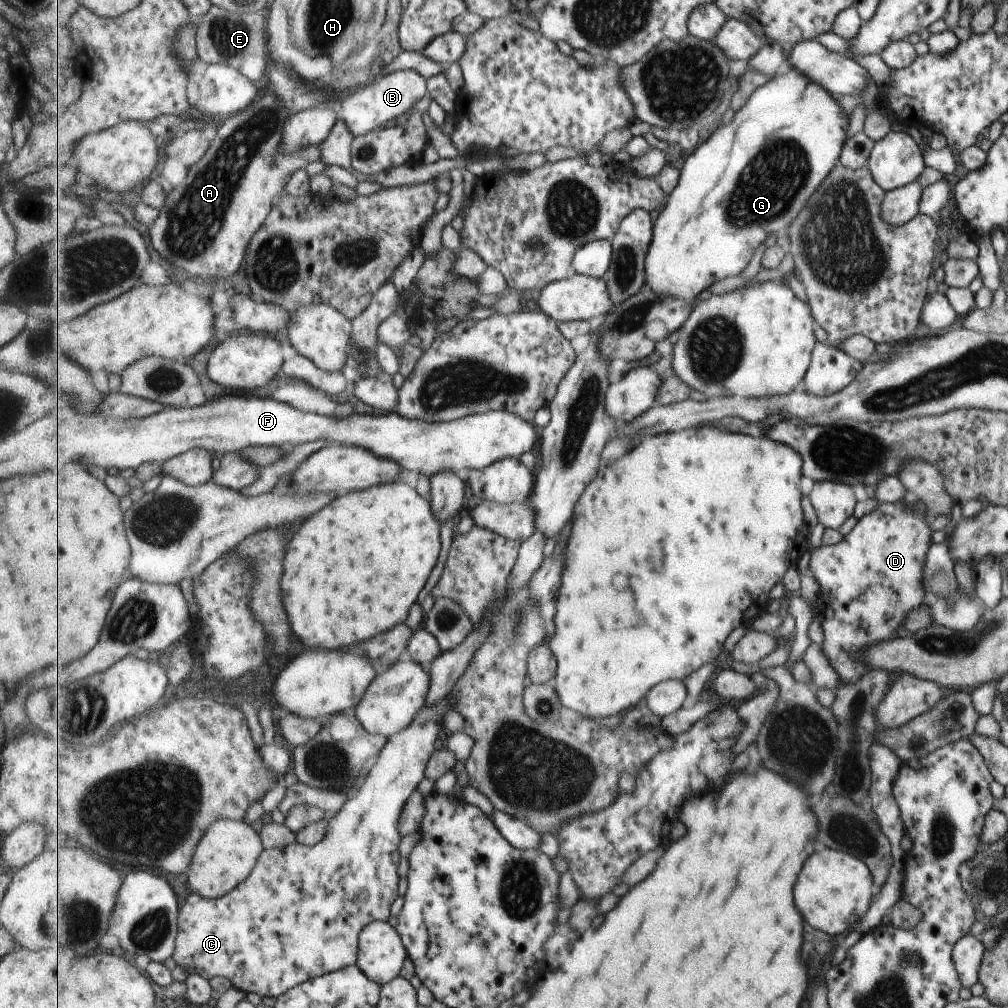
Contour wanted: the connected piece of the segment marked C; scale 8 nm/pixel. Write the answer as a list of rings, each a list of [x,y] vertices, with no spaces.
[[[449,695],[447,700],[441,703],[435,703],[432,707],[427,704],[422,708],[418,716],[409,725],[409,728],[394,734],[390,737],[374,763],[370,766],[367,776],[363,779],[360,786],[349,796],[342,809],[329,820],[326,837],[315,846],[302,845],[297,842],[281,848],[263,849],[257,866],[253,868],[253,872],[247,876],[247,880],[243,880],[241,884],[237,884],[229,894],[218,899],[210,899],[202,897],[200,894],[191,892],[184,900],[183,910],[179,915],[180,931],[176,938],[175,962],[181,968],[184,968],[189,975],[203,975],[206,979],[215,978],[215,976],[224,976],[231,984],[245,993],[254,992],[263,996],[273,996],[275,999],[285,994],[289,989],[302,985],[304,982],[313,980],[341,969],[357,964],[358,952],[360,947],[360,936],[363,929],[370,925],[373,921],[389,921],[391,918],[391,907],[399,896],[399,862],[401,862],[401,854],[399,854],[399,844],[401,844],[402,832],[398,829],[398,824],[403,818],[406,802],[410,800],[410,796],[417,790],[417,786],[421,784],[421,780],[426,777],[426,768],[430,758],[433,757],[435,750],[435,742],[437,742],[437,730],[444,725],[444,713],[453,711],[456,708],[456,700],[453,695]]]

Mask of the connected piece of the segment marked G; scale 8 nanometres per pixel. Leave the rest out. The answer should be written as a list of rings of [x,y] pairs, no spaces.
[[[789,64],[786,65],[783,71],[771,77],[765,85],[755,90],[750,96],[749,102],[742,106],[742,109],[735,111],[734,119],[730,123],[719,124],[708,139],[687,156],[680,170],[681,176],[677,188],[669,195],[665,208],[661,210],[654,221],[654,238],[646,256],[645,288],[649,287],[655,294],[665,299],[683,299],[684,301],[694,302],[703,290],[711,288],[715,282],[719,282],[727,276],[737,276],[741,272],[745,272],[745,268],[749,266],[755,250],[771,234],[776,234],[778,237],[788,234],[788,228],[794,220],[797,220],[802,210],[806,208],[810,198],[814,196],[815,188],[822,184],[823,180],[829,176],[830,170],[834,168],[835,164],[838,164],[838,156],[846,139],[847,121],[848,114],[843,111],[843,107],[823,87],[820,87],[797,67]]]

